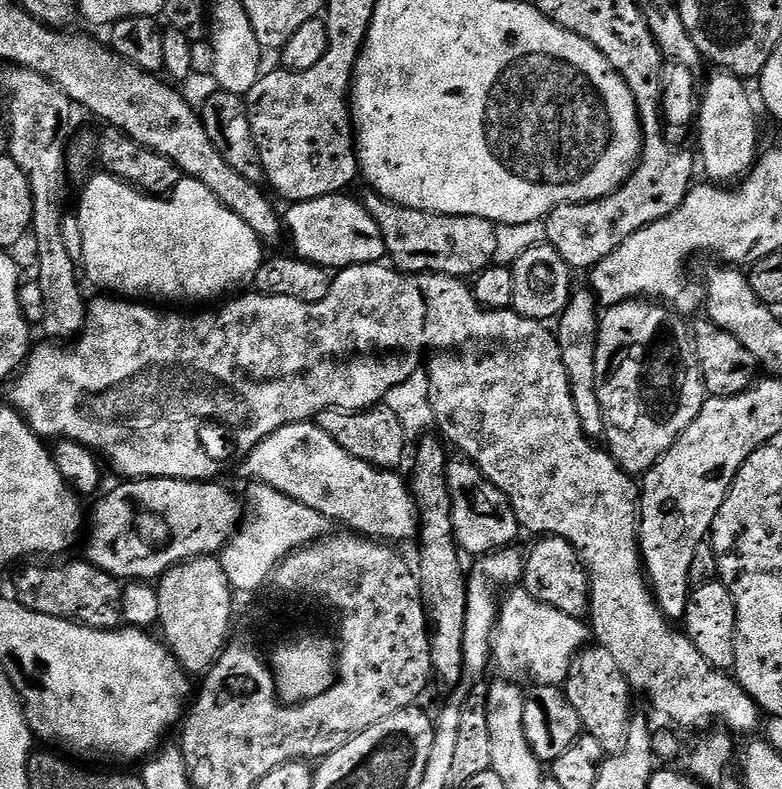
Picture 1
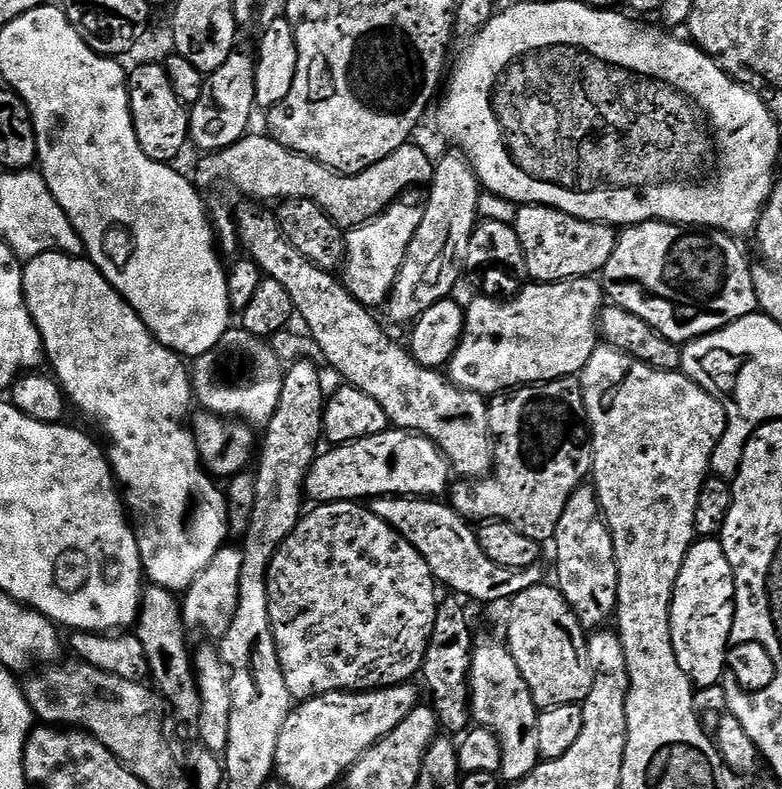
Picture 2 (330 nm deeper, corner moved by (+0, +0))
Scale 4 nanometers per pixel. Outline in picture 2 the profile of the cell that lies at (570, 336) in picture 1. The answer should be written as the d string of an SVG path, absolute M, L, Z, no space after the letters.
M585 482L576 489L574 494L570 494L570 502L566 502L566 510L562 510L562 518L558 518L558 530L554 537L556 544L556 580L555 583L560 589L560 593L566 598L566 602L572 608L572 612L578 618L578 622L586 630L600 630L605 627L607 620L611 621L616 615L616 599L618 598L618 566L616 565L616 555L614 554L614 542L612 541L612 531L604 520L604 513L600 511L600 499L596 497L596 489L591 483Z

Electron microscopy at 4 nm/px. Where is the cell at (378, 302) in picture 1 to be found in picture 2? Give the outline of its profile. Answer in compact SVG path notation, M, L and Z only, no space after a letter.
M404 203L392 204L380 216L360 225L359 228L351 229L344 237L342 283L352 297L369 310L376 310L379 304L381 307L392 293L396 279L406 262L410 242L424 217L424 209L419 203Z

